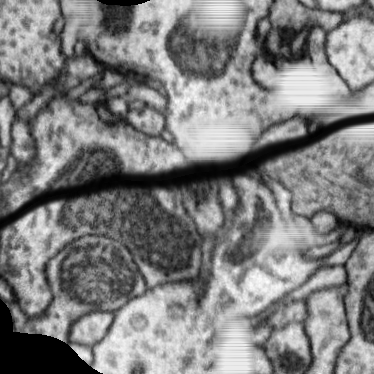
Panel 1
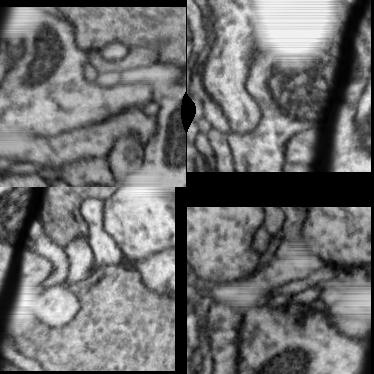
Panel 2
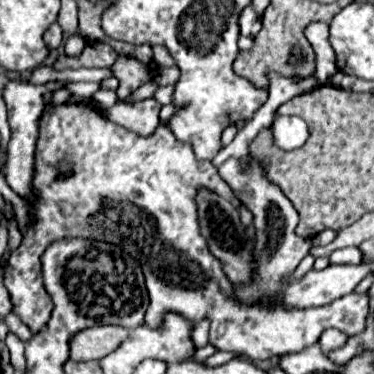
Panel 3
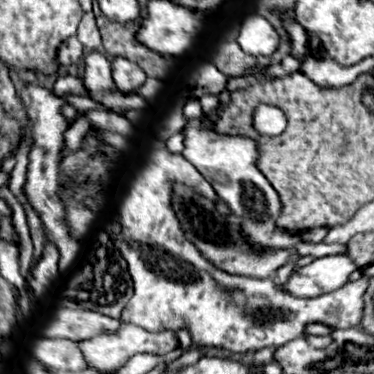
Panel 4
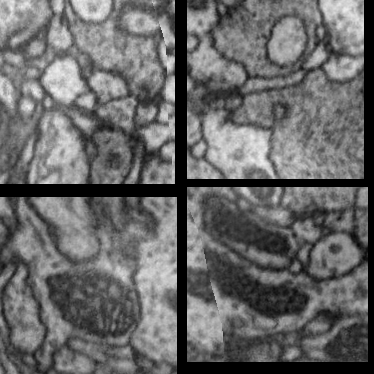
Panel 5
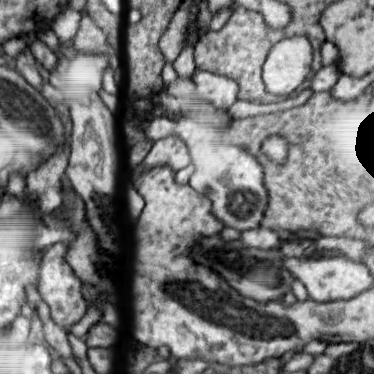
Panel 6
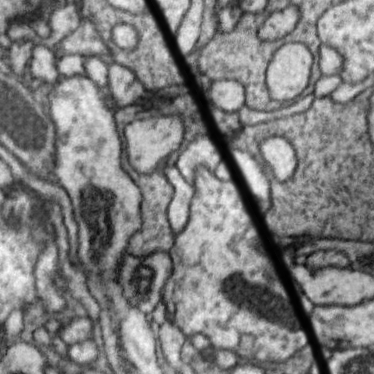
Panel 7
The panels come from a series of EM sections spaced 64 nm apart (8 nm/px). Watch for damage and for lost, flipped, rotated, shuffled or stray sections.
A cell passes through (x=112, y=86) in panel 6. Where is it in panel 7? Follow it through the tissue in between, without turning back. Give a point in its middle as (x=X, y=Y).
(x=97, y=69)

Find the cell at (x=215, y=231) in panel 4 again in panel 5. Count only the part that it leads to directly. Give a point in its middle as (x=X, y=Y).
(x=263, y=243)

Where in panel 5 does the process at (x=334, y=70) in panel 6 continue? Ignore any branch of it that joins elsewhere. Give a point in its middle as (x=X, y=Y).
(x=323, y=53)

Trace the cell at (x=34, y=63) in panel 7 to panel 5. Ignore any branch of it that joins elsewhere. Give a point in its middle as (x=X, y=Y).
(x=12, y=57)

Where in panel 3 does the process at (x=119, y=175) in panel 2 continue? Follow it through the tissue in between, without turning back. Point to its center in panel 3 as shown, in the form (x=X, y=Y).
(x=331, y=340)

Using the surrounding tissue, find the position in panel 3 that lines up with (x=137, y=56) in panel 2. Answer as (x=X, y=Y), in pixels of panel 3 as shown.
(x=346, y=240)

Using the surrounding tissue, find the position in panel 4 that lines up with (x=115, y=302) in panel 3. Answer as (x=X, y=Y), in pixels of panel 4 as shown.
(x=96, y=291)

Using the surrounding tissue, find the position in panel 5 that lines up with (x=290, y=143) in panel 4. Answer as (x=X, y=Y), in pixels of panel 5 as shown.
(x=296, y=133)

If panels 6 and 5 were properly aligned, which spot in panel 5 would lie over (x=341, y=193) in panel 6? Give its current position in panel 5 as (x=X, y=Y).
(x=340, y=172)

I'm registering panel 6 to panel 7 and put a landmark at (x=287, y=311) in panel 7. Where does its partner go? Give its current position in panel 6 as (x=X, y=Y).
(x=252, y=320)

